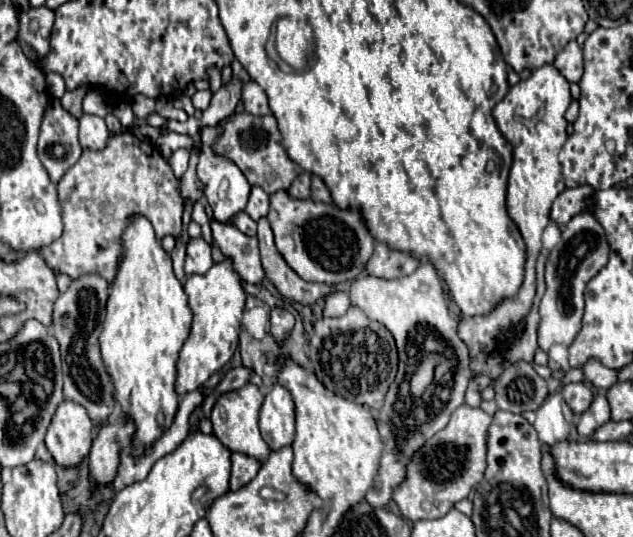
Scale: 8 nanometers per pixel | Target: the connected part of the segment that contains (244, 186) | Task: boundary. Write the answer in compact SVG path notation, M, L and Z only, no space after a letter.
M221 120L215 126L205 126L201 130L203 150L199 152L199 164L197 164L197 176L201 178L201 182L205 186L203 194L207 194L207 202L211 204L215 220L219 220L219 222L227 222L239 210L245 210L245 204L247 204L247 198L249 198L249 190L251 190L251 186L249 186L247 178L243 176L243 172L231 160L227 160L225 156L215 152L215 140L221 136L221 132L223 132L221 126L223 124L225 124L225 120Z

